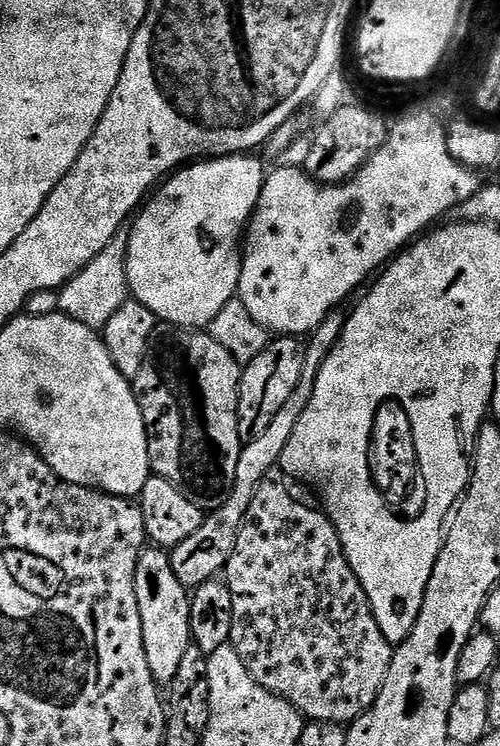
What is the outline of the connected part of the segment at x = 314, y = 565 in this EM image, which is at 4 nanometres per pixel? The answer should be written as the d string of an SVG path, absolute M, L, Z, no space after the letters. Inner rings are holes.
M279 466L270 469L266 478L262 478L262 482L246 510L246 518L238 530L238 542L234 546L234 554L230 554L228 566L222 573L222 579L228 585L234 602L234 626L230 643L233 650L242 658L246 670L250 670L254 682L258 682L258 686L262 686L273 692L275 696L280 696L286 702L290 702L300 711L300 715L309 721L334 722L347 726L364 712L368 712L370 706L374 706L374 702L386 682L386 674L390 670L394 645L384 637L374 618L370 602L346 558L344 547L338 538L338 530L333 526L332 520L319 507L311 508L310 505L295 500L287 483L289 484L289 481Z

